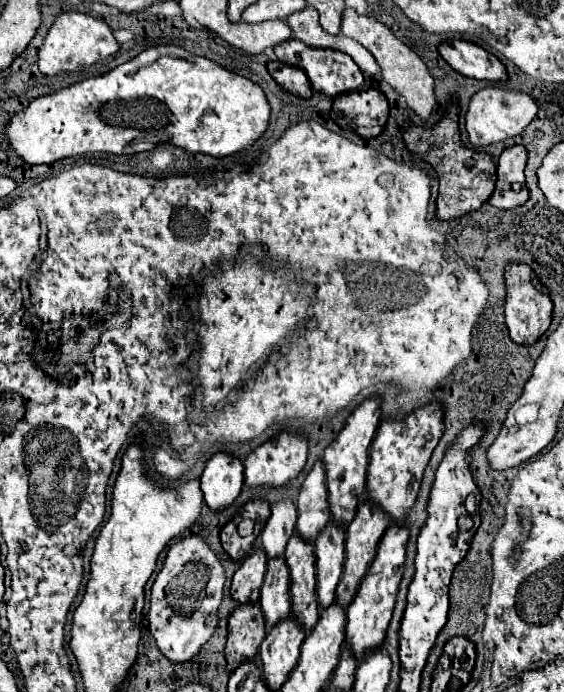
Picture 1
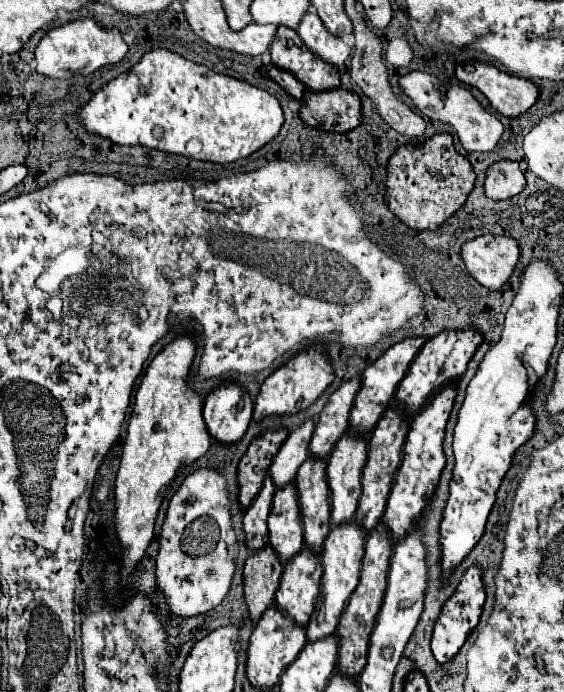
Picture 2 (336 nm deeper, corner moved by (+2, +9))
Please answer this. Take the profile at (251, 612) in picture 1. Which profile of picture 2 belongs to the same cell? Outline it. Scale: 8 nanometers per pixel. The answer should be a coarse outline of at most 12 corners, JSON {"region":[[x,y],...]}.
{"region":[[270,544],[244,564],[252,622],[274,602],[282,562]]}

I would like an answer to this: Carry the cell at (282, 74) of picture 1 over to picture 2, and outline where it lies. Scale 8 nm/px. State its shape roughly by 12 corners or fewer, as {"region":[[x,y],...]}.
{"region":[[268,66],[268,76],[298,100],[306,86],[294,74]]}

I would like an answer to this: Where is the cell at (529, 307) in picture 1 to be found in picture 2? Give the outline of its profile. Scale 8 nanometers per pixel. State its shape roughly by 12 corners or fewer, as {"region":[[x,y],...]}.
{"region":[[484,234],[460,256],[474,280],[500,290],[520,258],[508,236]]}

